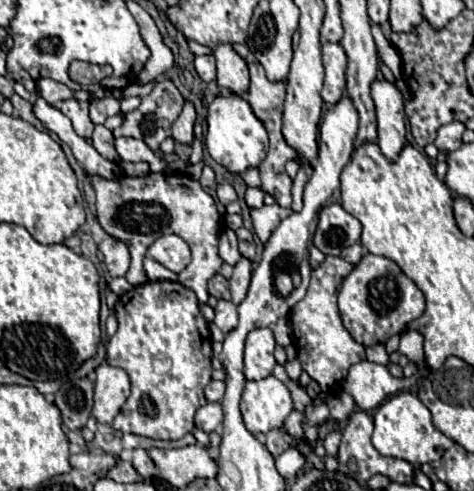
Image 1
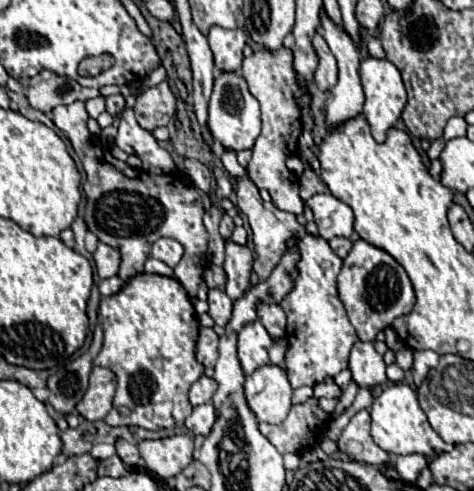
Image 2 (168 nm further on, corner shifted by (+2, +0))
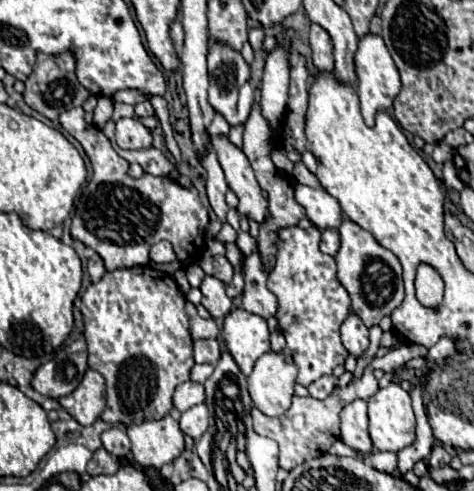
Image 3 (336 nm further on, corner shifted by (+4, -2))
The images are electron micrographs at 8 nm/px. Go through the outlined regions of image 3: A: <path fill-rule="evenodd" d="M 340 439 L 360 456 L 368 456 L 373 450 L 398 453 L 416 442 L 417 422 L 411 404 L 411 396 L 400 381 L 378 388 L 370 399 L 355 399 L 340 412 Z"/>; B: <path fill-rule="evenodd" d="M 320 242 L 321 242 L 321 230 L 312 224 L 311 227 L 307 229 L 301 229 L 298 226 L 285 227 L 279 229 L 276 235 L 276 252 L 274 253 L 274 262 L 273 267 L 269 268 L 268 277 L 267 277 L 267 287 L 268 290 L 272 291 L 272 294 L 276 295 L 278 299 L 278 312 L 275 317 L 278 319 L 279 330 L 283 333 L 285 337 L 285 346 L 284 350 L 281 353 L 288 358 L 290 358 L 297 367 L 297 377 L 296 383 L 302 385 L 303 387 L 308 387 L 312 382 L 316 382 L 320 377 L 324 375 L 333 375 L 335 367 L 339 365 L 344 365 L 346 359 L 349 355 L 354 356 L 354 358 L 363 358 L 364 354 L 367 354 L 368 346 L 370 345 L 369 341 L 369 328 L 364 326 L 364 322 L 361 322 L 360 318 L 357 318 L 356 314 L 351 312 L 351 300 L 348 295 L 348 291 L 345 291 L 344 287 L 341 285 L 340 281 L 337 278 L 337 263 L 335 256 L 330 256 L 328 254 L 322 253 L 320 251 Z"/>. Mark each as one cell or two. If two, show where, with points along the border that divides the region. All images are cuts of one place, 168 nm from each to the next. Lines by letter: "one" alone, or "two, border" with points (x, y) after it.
A: two, border (367, 402), (368, 434), (375, 449)
B: two, border (351, 312), (339, 327), (340, 340), (349, 354)

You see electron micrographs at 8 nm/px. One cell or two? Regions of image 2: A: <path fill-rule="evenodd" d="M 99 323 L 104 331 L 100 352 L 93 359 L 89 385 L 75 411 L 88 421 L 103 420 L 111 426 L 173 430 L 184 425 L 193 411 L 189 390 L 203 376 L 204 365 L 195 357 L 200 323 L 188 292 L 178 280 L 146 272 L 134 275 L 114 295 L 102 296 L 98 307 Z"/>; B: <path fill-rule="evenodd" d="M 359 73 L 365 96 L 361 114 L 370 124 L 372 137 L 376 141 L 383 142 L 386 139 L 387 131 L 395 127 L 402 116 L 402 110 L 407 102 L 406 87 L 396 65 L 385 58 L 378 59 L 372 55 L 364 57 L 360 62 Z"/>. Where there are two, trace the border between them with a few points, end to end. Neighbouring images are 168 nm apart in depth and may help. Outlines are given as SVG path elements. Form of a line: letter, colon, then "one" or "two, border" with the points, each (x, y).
A: two, border (93, 366), (105, 366), (115, 376), (116, 385), (111, 409), (103, 420)
B: one

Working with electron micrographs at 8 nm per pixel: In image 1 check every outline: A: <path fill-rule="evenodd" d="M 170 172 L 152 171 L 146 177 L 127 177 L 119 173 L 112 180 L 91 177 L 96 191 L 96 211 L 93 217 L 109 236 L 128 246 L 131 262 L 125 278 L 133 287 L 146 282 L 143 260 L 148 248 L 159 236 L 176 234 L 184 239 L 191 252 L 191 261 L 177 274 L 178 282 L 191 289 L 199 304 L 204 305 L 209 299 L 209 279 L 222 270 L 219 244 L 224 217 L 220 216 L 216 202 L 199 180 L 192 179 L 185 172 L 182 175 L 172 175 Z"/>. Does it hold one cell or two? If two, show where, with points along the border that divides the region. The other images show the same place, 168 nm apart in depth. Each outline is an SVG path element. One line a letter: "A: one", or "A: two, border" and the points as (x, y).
A: one

